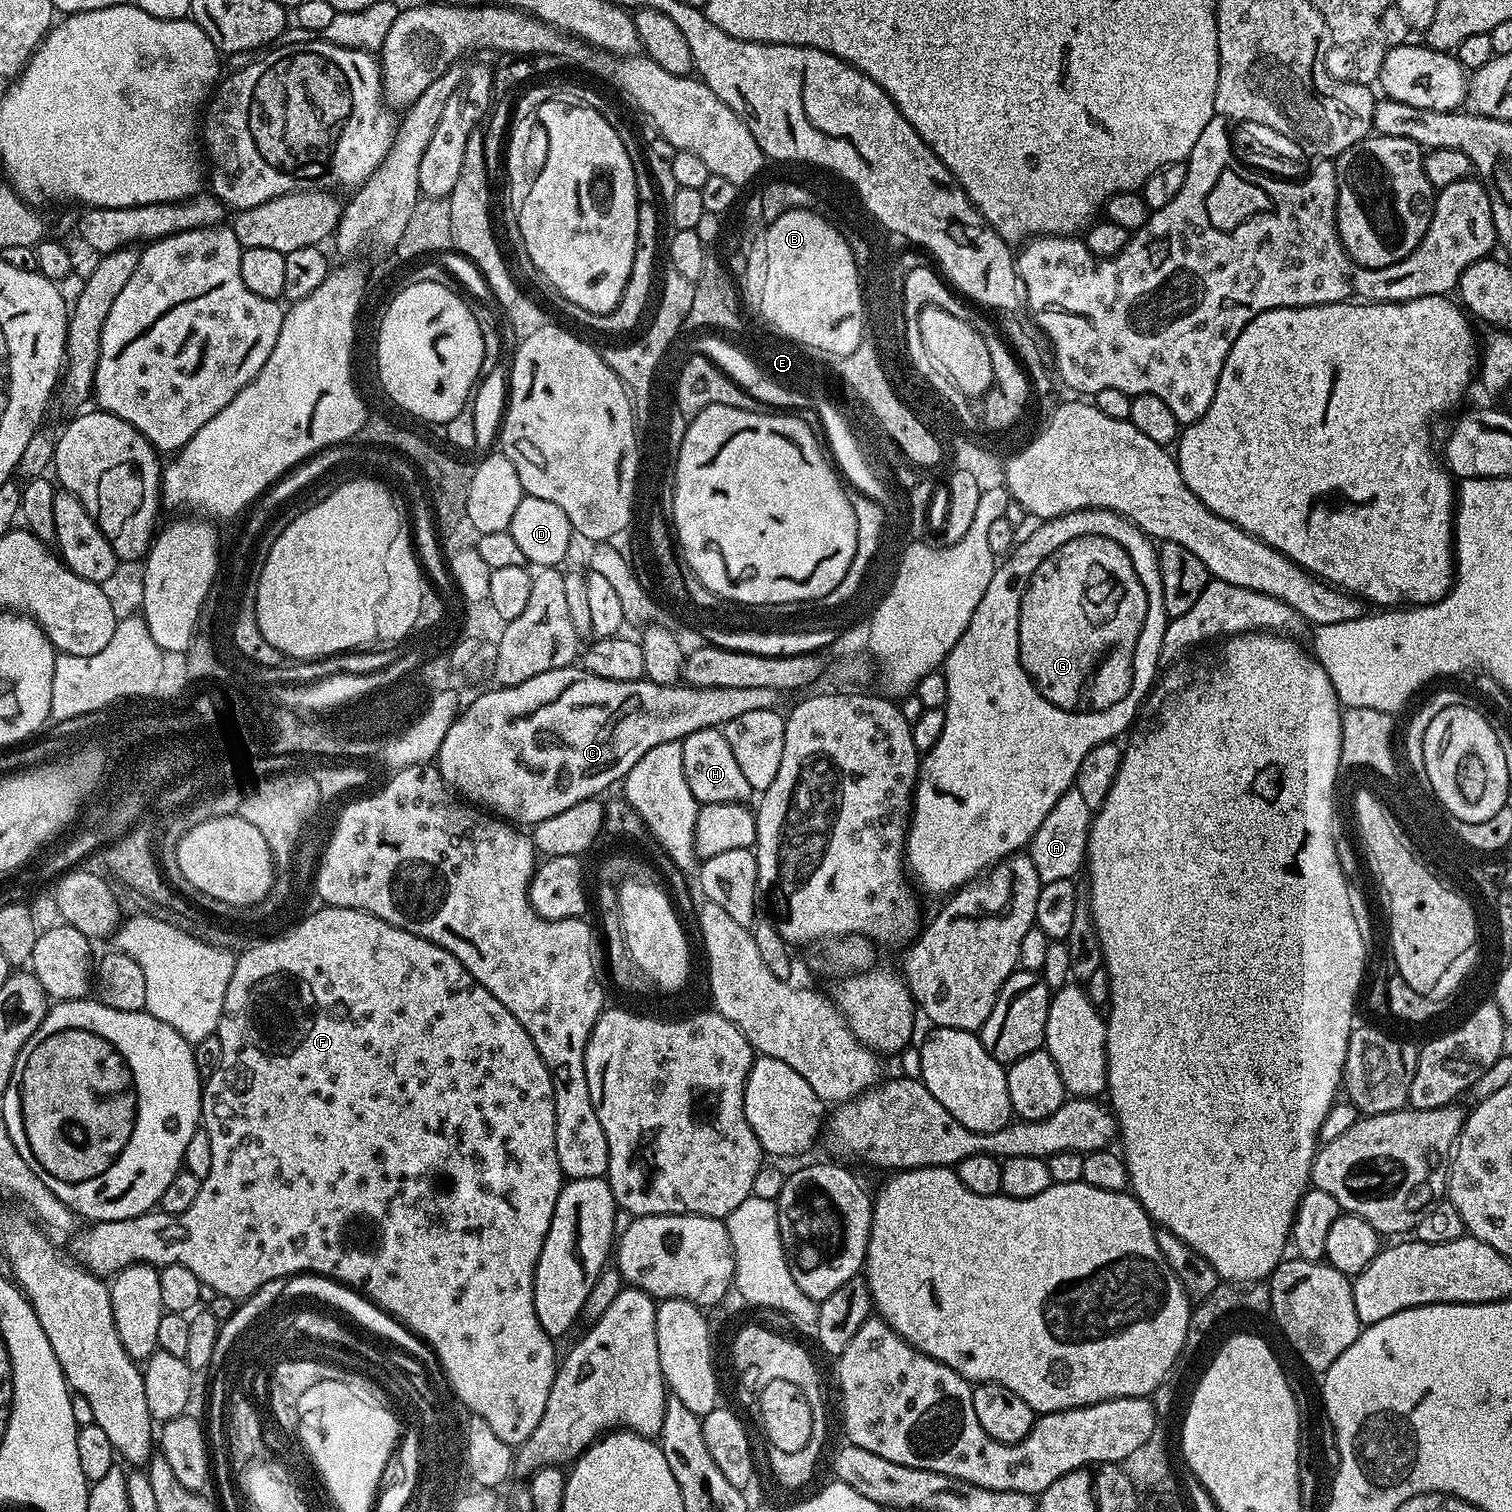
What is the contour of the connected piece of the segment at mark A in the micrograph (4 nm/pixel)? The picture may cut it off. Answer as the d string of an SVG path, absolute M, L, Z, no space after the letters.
M1070 787L1058 798L1058 802L1048 814L1045 821L1035 831L1028 847L1028 855L1038 871L1043 884L1073 879L1076 872L1083 867L1087 855L1088 832L1091 828L1092 810L1086 805L1081 793Z

